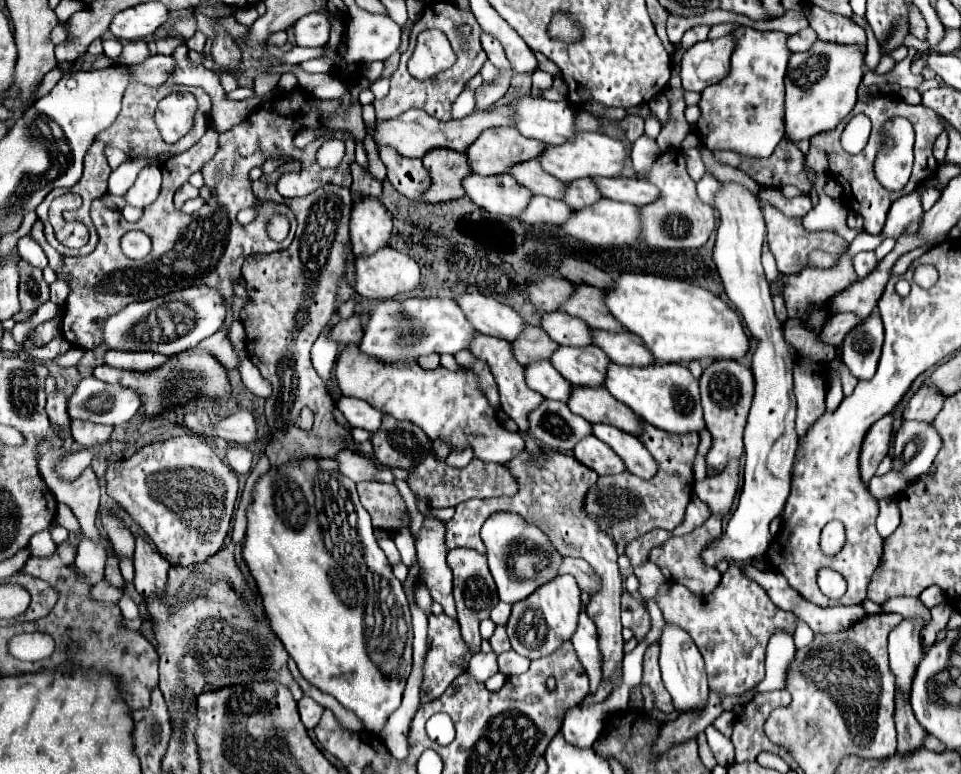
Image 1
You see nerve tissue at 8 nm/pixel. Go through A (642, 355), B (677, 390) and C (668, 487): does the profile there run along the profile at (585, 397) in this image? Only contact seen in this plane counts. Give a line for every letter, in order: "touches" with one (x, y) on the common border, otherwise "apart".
A: apart
B: touches (623, 403)
C: touches (642, 428)

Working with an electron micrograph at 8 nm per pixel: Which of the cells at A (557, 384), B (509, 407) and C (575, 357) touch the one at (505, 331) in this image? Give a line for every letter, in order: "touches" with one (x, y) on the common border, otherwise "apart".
A: apart
B: touches (494, 336)
C: apart

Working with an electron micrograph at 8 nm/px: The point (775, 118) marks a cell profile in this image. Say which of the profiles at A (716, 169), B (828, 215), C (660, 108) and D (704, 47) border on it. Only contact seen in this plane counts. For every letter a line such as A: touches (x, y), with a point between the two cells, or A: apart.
A: touches (708, 147)
B: apart
C: apart
D: touches (729, 64)

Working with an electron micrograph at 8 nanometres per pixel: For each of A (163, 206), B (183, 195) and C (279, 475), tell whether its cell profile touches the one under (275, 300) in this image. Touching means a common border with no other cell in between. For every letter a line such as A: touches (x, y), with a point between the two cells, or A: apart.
A: touches (337, 185)
B: apart
C: touches (302, 459)

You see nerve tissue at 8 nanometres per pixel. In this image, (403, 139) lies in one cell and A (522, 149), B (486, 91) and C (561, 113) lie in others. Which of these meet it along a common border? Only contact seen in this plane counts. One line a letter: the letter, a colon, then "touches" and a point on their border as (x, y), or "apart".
A: touches (484, 131)
B: touches (484, 110)
C: touches (514, 114)

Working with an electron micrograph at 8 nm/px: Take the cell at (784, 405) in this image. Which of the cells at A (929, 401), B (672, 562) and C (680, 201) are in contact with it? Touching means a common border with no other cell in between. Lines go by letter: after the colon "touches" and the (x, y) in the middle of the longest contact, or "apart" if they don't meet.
A: apart
B: touches (705, 548)
C: touches (717, 219)

